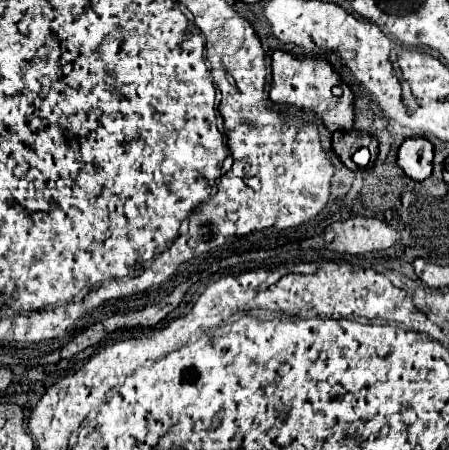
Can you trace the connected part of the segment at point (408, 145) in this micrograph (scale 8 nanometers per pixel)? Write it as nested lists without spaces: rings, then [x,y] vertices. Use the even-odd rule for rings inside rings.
[[[412,137],[406,139],[398,149],[398,167],[406,173],[406,177],[424,181],[432,173],[432,157],[432,143],[424,137]]]

